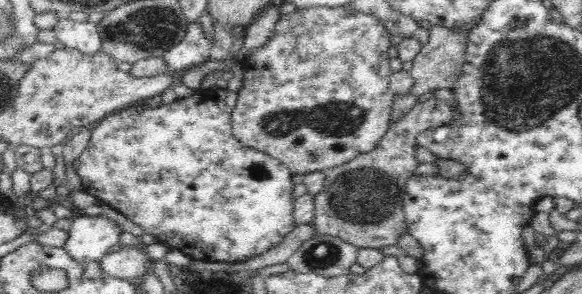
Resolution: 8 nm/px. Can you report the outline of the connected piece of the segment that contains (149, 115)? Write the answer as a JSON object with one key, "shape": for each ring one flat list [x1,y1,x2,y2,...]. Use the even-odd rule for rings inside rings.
{"shape":[[212,87,208,89,199,88,193,91,192,95,185,98,178,98,171,103,163,103,155,108,143,109,140,104,131,105,124,110,119,110,113,114,106,115,100,122,92,126,91,137,88,146,83,153,74,161,73,166,82,180,82,189,94,195,101,203,105,203,131,219,133,223,144,229,145,234,157,237,158,242,162,242,169,248,181,250,194,260,218,261,221,263,240,263,256,255,261,255,274,245,281,243,281,240,297,225,293,221,294,199,292,191,291,172,277,159,257,151,255,148,243,145,231,132,232,113,238,99,238,92,227,88]]}

